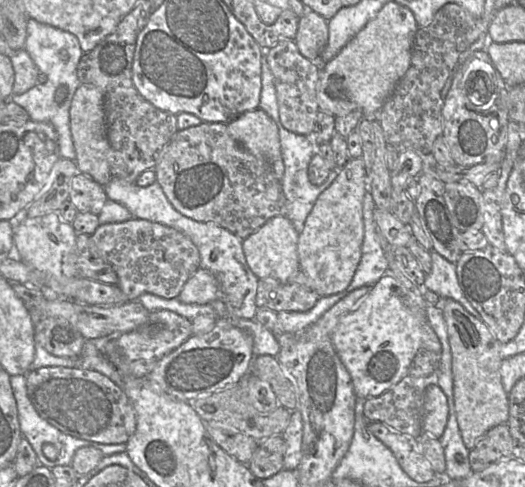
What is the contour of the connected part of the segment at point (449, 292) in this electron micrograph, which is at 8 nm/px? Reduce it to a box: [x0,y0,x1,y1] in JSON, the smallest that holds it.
[423,251,482,321]

